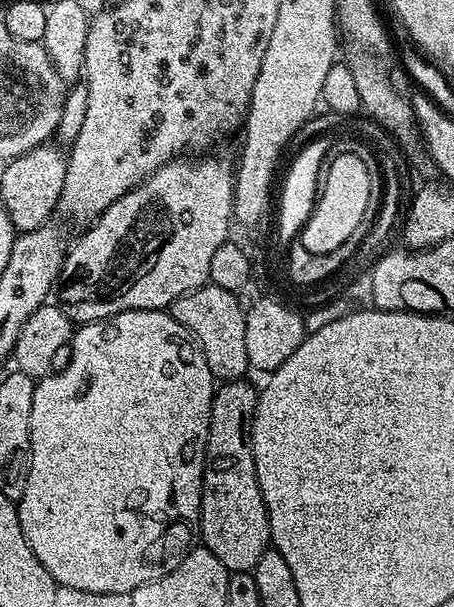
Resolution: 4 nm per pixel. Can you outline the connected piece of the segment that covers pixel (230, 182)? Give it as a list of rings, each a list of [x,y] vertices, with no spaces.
[[[182,156],[177,160],[169,162],[167,166],[161,166],[154,174],[149,174],[136,188],[132,188],[120,200],[113,202],[99,218],[86,230],[66,251],[66,258],[62,261],[62,269],[56,283],[56,302],[61,306],[63,312],[70,318],[71,323],[85,324],[88,322],[99,322],[102,318],[110,318],[125,310],[166,310],[171,302],[175,302],[180,296],[184,296],[190,290],[198,290],[210,281],[210,265],[212,255],[216,248],[228,240],[226,234],[232,225],[231,202],[234,199],[235,175],[232,166],[221,162],[218,158],[202,158],[206,156]]]

